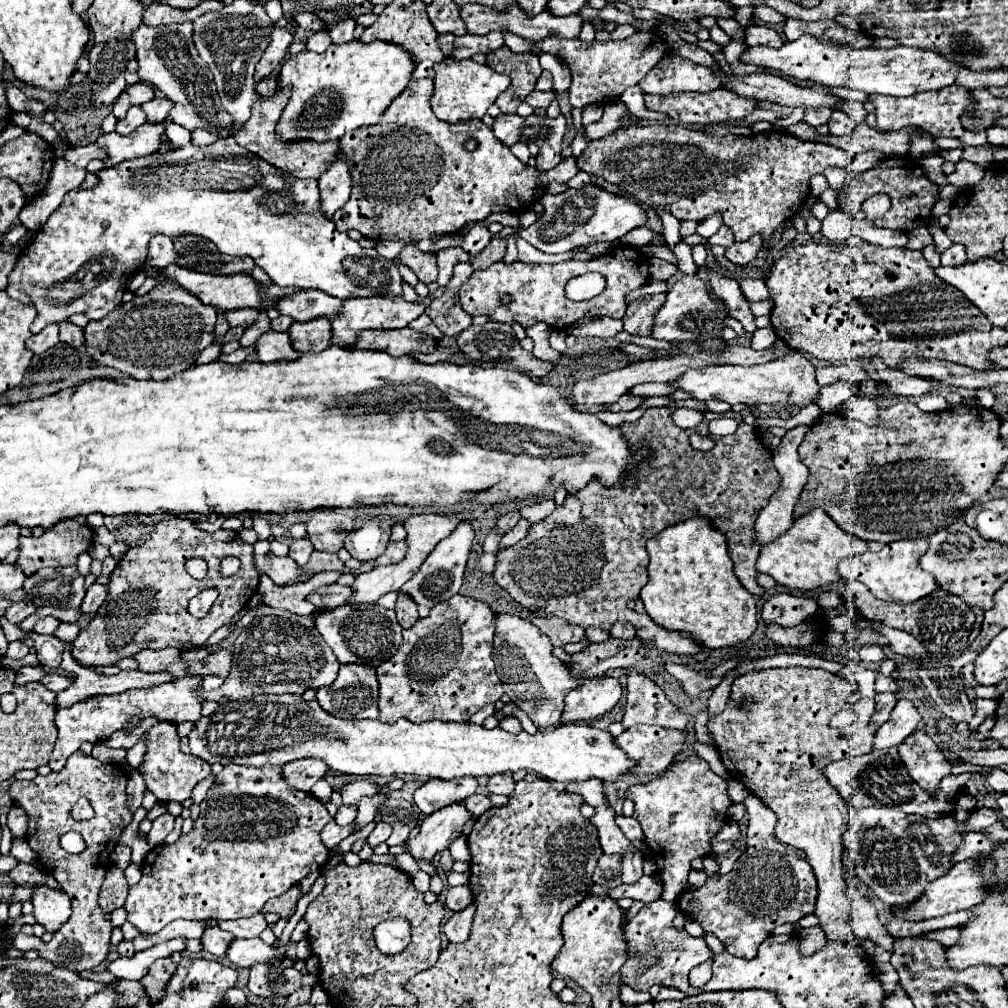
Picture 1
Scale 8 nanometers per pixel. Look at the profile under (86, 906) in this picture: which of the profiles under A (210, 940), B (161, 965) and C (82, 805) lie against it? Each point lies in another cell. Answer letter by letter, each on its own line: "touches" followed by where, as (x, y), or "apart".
A: apart
B: apart
C: touches (90, 805)

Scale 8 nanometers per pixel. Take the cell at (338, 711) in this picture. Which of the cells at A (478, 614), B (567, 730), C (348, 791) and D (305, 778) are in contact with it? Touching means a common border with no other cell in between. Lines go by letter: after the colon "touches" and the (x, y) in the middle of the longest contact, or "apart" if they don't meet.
A: touches (378, 693)
B: touches (342, 718)
C: apart
D: apart

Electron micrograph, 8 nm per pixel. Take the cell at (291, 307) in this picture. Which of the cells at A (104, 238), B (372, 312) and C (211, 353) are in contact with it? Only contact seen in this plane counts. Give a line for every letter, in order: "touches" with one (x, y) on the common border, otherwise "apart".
A: touches (320, 291)
B: touches (338, 312)
C: apart

